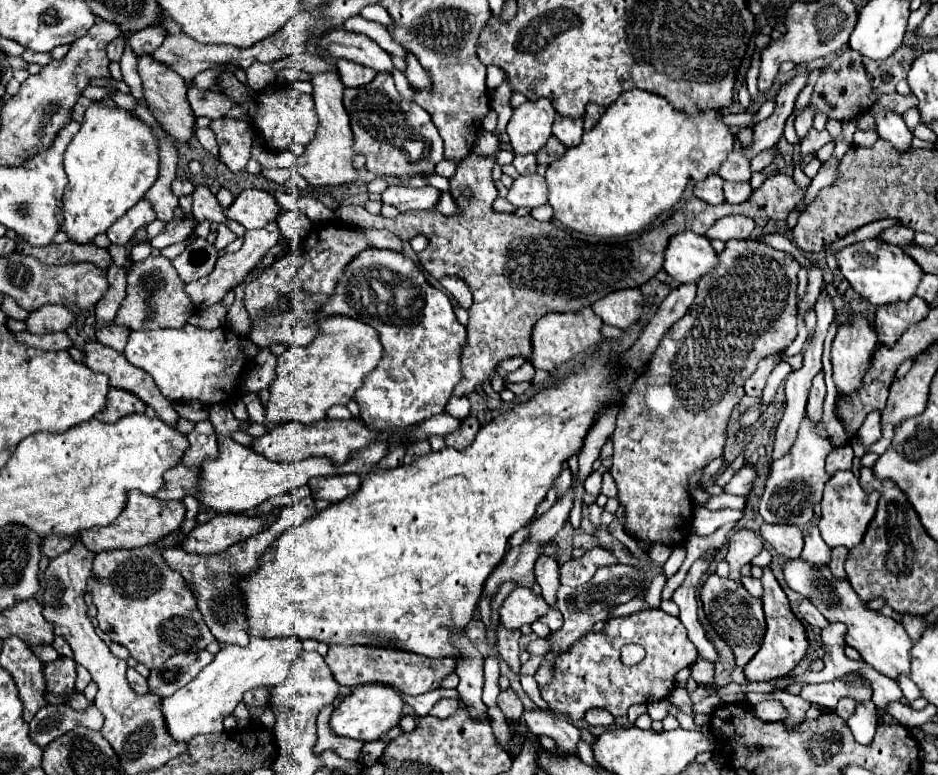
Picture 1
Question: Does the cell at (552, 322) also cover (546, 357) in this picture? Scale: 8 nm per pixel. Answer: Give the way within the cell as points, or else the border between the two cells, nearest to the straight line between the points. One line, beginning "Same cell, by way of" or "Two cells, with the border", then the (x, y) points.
Same cell, by way of (546, 347)

